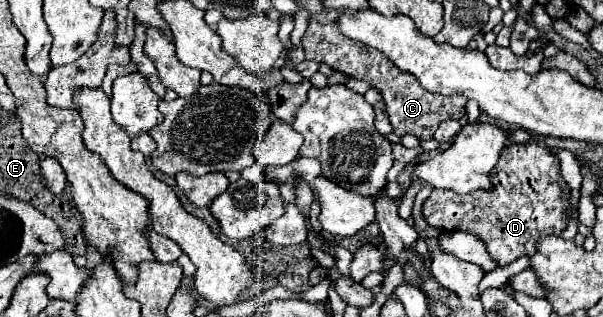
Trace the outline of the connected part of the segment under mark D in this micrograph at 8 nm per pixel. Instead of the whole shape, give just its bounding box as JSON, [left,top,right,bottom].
[423,143,571,265]

